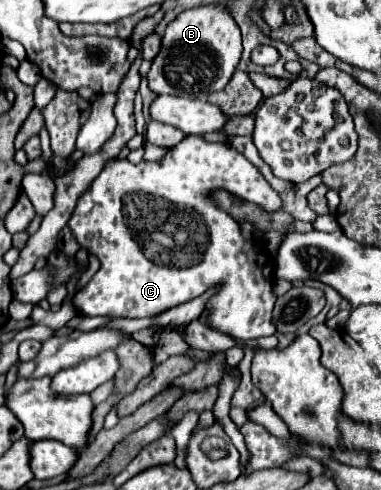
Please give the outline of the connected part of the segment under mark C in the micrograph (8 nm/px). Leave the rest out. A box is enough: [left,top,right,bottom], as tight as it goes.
[67,136,281,338]

